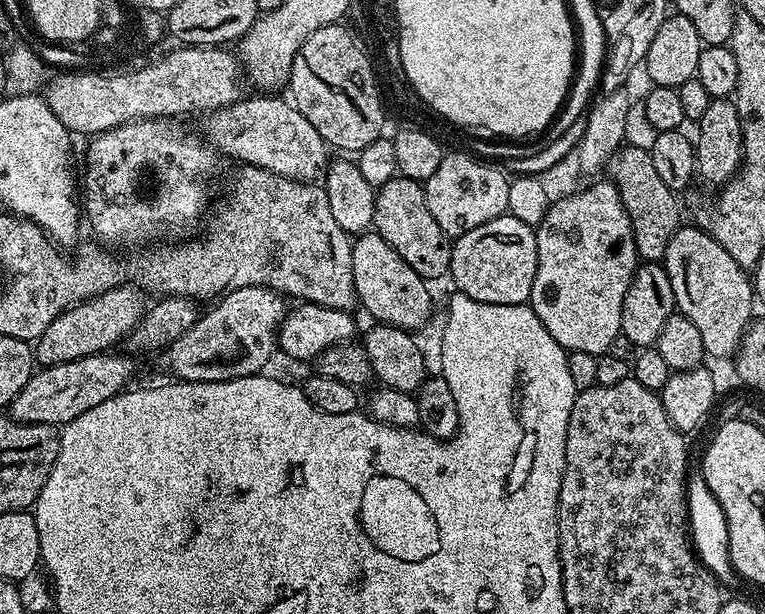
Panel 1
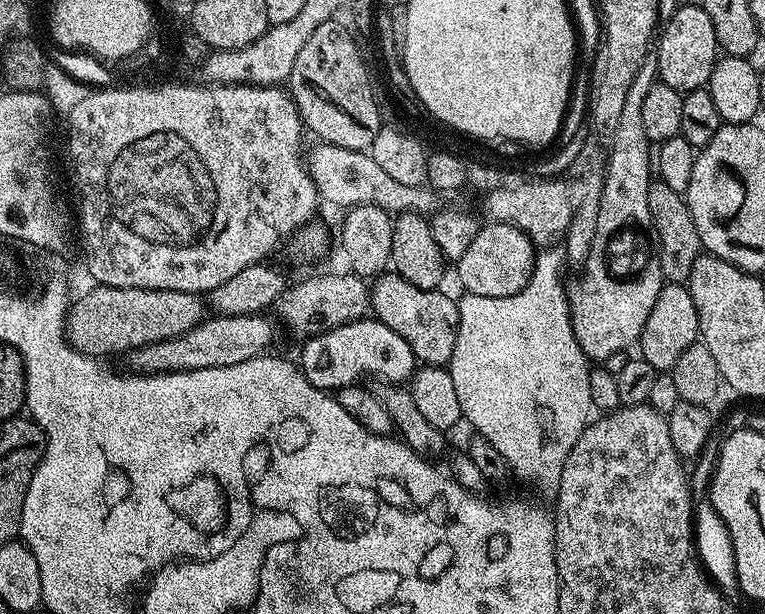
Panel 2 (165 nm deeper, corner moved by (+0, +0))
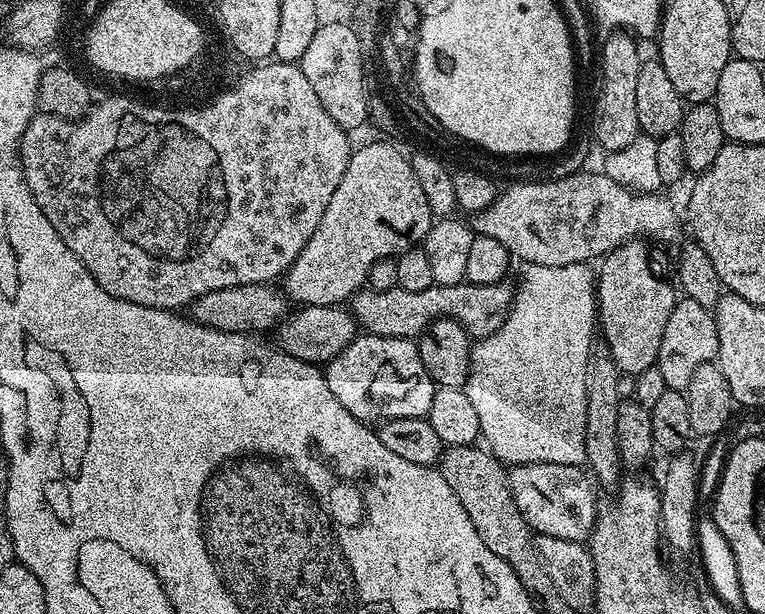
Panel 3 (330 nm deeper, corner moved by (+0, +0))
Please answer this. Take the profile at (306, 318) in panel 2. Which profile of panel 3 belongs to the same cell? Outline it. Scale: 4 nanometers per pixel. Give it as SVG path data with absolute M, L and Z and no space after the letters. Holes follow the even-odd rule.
M508 282L482 286L481 284L455 284L442 286L431 284L426 290L402 290L391 288L381 292L361 290L352 297L350 311L357 325L365 333L386 338L416 338L435 320L456 320L476 340L484 340L494 334L506 322L514 299L513 285Z

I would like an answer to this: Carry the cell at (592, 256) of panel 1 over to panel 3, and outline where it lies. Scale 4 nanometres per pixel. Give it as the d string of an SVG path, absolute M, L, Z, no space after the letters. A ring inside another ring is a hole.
M643 238L628 240L613 252L603 257L598 268L596 298L598 301L598 328L606 339L606 345L612 360L621 373L635 378L642 370L654 368L658 358L658 346L662 346L662 330L666 330L666 321L670 319L670 310L674 310L678 292L671 283L667 284L652 267L656 260L652 257L649 241Z

